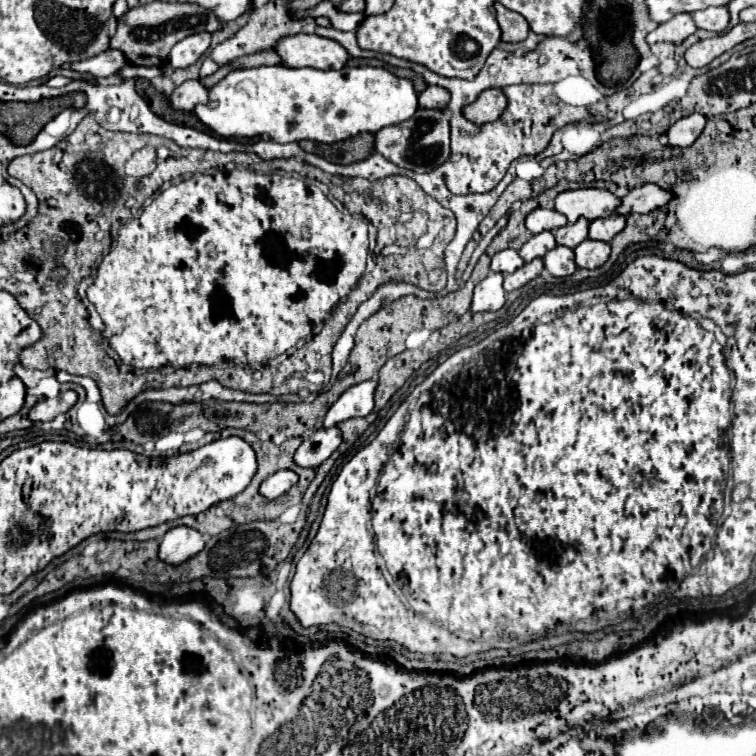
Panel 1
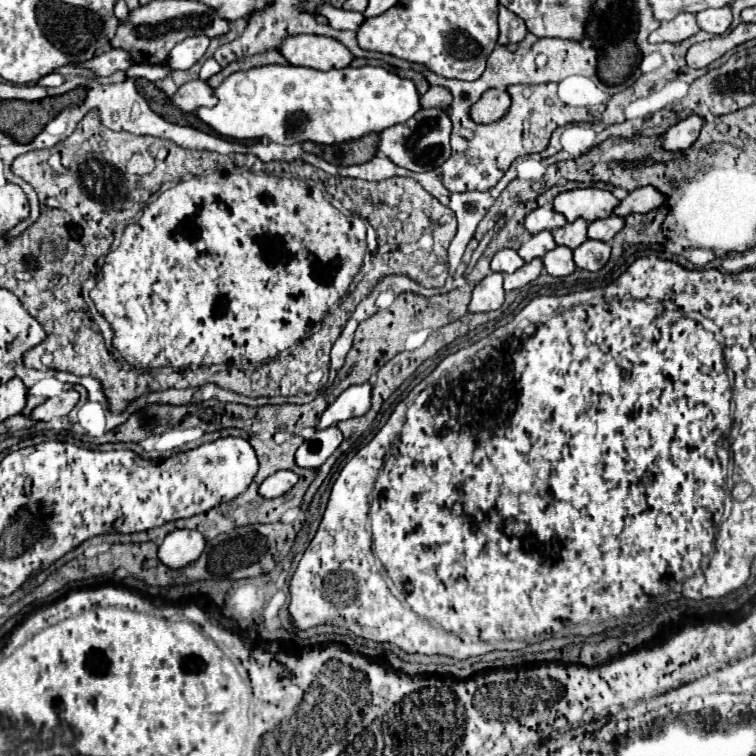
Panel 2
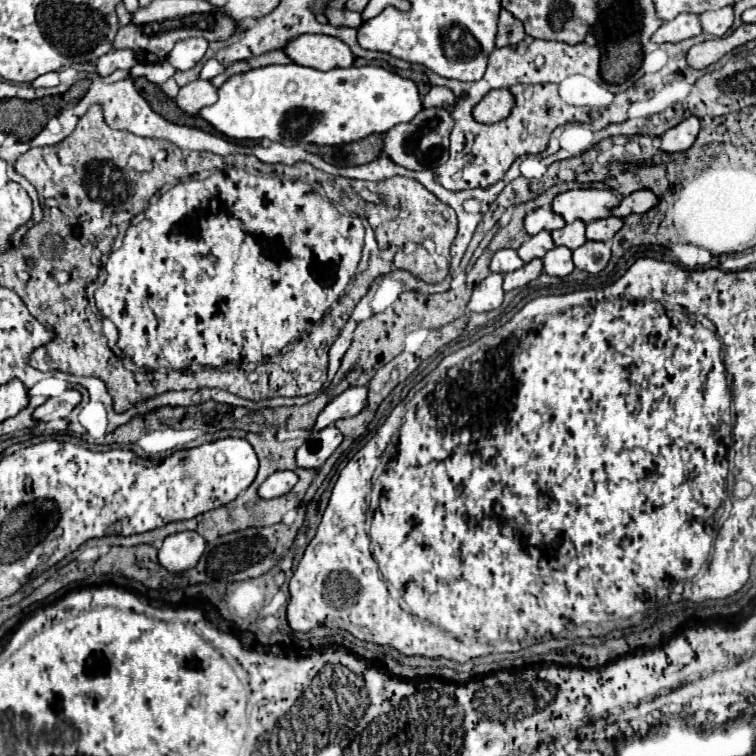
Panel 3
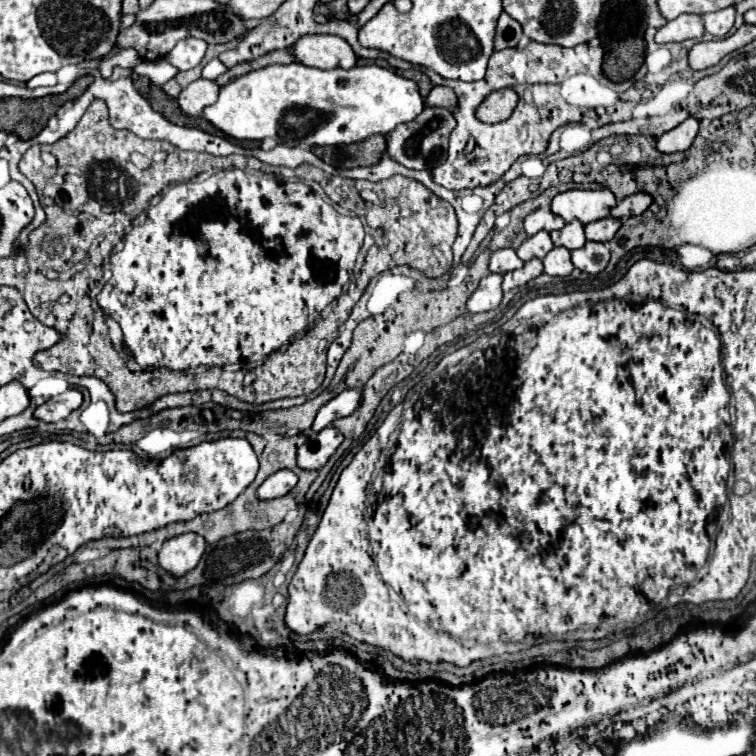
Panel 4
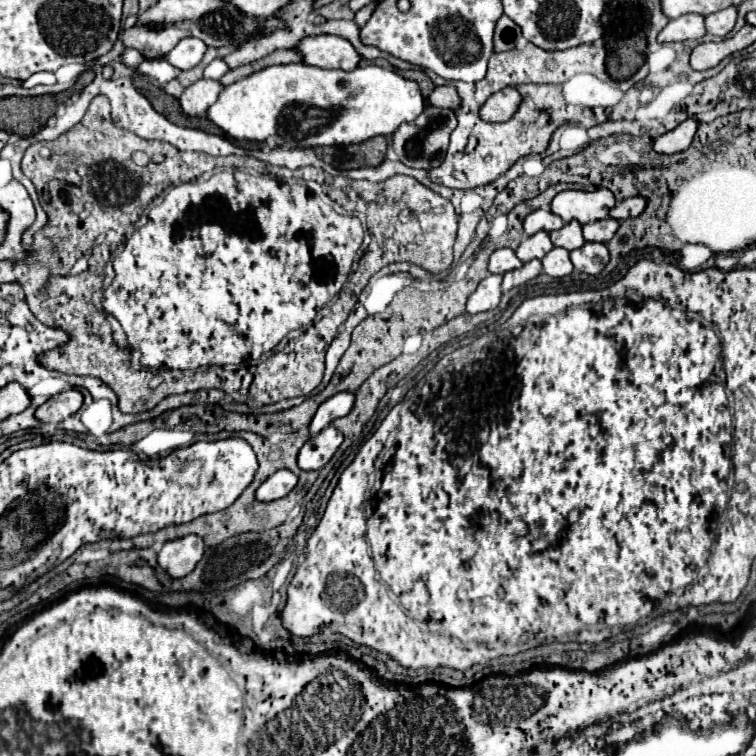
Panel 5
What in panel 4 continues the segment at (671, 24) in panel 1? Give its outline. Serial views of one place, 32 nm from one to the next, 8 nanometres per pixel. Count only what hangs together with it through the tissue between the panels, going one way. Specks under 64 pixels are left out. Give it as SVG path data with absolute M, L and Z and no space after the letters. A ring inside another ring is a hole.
M682 14L676 20L670 20L656 34L658 44L666 42L682 42L688 38L700 38L704 34L704 24L698 14Z

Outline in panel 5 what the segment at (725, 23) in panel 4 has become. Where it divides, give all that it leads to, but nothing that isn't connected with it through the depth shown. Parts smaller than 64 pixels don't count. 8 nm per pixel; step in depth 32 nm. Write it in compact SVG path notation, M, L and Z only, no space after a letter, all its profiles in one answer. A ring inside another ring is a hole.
M732 6L732 8L726 8L726 10L720 10L720 12L706 16L706 28L710 34L724 38L728 32L732 32L736 18L738 18L738 8Z

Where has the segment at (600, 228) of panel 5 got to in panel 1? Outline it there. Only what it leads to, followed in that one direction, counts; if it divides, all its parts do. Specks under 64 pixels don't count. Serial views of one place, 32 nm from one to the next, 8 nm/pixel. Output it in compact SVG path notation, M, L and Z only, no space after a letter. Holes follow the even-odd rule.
M612 214L608 218L598 218L598 220L592 220L590 222L590 238L592 240L602 240L602 242L610 242L618 232L624 230L624 224L626 224L626 218L624 216L618 216L618 214Z

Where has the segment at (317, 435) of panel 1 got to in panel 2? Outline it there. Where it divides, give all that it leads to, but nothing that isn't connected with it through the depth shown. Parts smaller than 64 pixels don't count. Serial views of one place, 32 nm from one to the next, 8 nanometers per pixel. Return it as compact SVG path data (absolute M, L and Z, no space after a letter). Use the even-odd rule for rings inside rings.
M336 426L316 430L312 438L304 440L304 444L296 450L296 464L302 468L318 470L326 458L340 446L342 432Z

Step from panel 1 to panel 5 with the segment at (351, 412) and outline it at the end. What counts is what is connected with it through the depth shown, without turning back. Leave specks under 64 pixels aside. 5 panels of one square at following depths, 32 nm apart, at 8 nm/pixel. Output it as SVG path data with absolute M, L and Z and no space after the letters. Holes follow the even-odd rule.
M340 392L332 398L328 398L326 402L320 404L320 408L316 410L314 418L310 420L310 434L316 436L322 428L326 428L332 420L340 418L340 416L346 416L350 410L352 410L352 404L354 404L354 394L352 392Z

